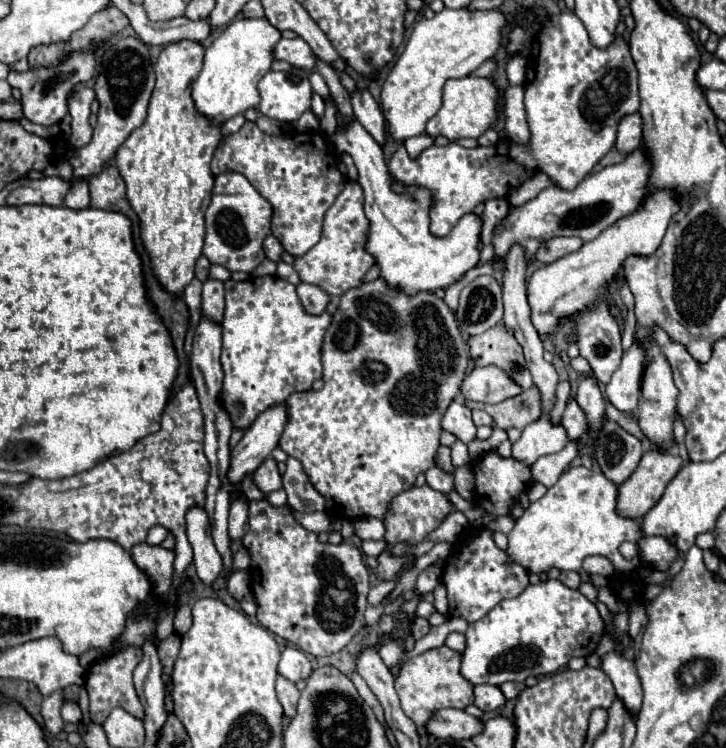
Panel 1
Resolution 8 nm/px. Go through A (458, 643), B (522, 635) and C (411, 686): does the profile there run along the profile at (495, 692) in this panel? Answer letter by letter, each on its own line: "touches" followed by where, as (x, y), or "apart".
A: apart
B: touches (487, 683)
C: touches (473, 694)

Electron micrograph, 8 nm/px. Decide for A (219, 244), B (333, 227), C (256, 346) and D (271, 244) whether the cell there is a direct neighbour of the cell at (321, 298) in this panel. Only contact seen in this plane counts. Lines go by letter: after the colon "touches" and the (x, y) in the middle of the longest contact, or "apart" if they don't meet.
A: apart
B: touches (317, 286)
C: touches (303, 307)
D: apart

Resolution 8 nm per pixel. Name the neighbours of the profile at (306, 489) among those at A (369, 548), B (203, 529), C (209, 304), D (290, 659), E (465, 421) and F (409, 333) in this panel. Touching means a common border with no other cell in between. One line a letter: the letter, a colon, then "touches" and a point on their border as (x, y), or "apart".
A: apart
B: apart
C: apart
D: apart
E: apart
F: touches (310, 480)

